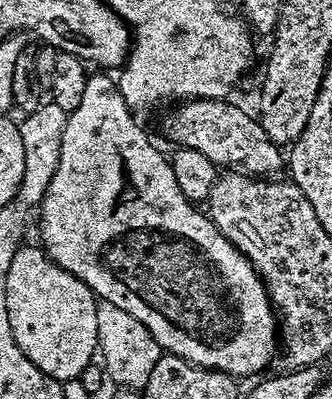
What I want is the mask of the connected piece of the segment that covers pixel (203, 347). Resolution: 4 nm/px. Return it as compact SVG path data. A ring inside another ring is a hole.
M96 71L89 76L86 83L86 91L82 94L82 103L73 113L68 114L66 131L62 133L62 151L58 157L58 167L54 171L54 179L50 179L50 187L46 191L43 201L38 206L40 213L40 237L42 248L58 267L68 269L75 277L80 277L90 286L97 298L106 303L112 303L122 311L128 311L130 315L138 319L142 326L149 329L149 333L160 344L164 353L173 353L190 363L194 363L203 369L220 369L223 373L237 379L245 379L251 373L263 374L272 356L278 353L278 317L272 307L272 300L268 297L268 289L264 286L264 280L256 272L251 261L239 253L224 236L218 231L207 212L200 213L193 202L188 201L182 193L178 182L174 177L171 160L165 158L154 146L148 142L144 129L135 121L133 110L125 103L120 94L119 84L108 77L104 71Z

